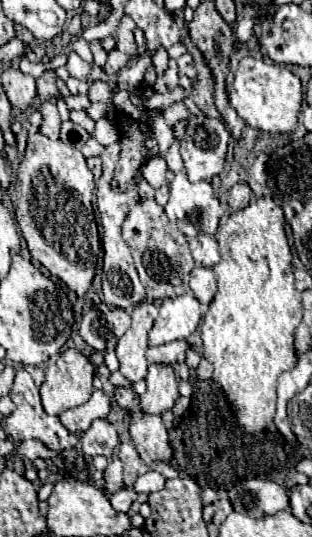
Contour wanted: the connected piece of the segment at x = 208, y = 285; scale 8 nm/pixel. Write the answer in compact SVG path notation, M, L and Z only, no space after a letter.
M195 266L191 272L191 282L189 282L195 298L203 304L203 308L207 308L217 292L217 280L211 268L203 268L203 266Z

